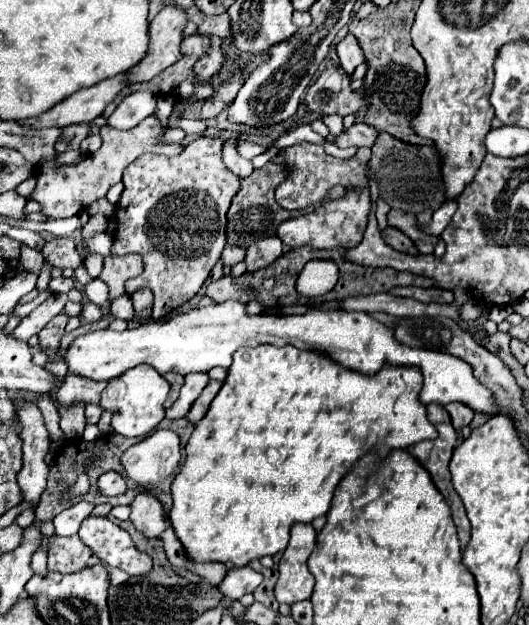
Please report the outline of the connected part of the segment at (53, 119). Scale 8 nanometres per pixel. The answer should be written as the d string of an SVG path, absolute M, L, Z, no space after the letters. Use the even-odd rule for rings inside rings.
M124 73L116 75L112 79L106 79L102 83L96 83L94 87L88 87L84 91L76 91L76 95L70 95L56 107L50 107L44 111L44 115L22 119L20 125L40 129L40 127L68 127L74 123L90 123L96 117L102 115L104 107L118 95L120 89L124 89L128 83L124 81Z

